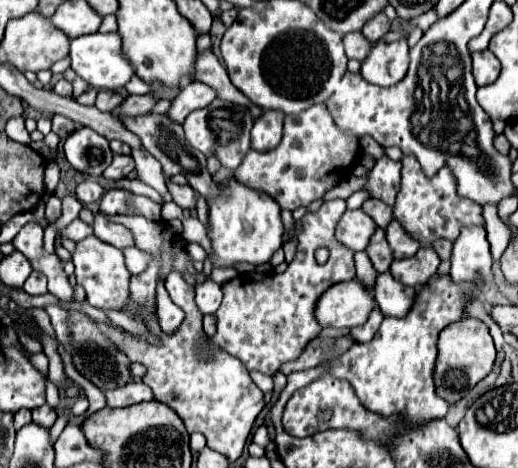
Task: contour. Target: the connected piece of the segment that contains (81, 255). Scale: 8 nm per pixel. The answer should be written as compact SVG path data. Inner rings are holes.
M91 235L77 243L71 259L75 263L77 285L81 285L85 289L89 305L99 307L99 309L121 309L125 305L127 295L129 295L131 273L127 271L127 267L123 263L123 253L117 247L107 245L107 243L99 241L95 235Z

